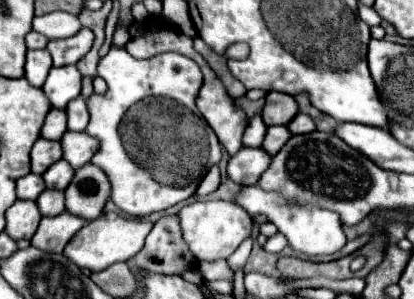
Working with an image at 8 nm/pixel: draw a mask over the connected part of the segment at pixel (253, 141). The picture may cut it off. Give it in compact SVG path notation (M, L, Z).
M256 114L256 116L250 120L248 128L244 130L242 144L248 146L248 148L258 148L258 146L262 144L262 140L264 140L264 134L266 134L266 126L264 126L264 122L262 122L262 116Z

